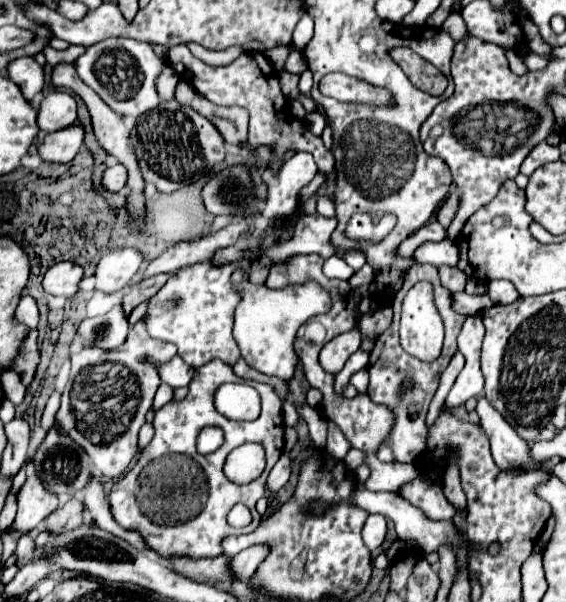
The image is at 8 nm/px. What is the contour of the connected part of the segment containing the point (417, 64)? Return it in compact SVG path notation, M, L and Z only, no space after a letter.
M395 47L393 51L389 51L389 55L405 71L409 81L417 89L431 93L431 95L443 95L443 91L447 89L447 77L441 71L437 71L435 67L431 67L425 59L415 55L411 49Z

